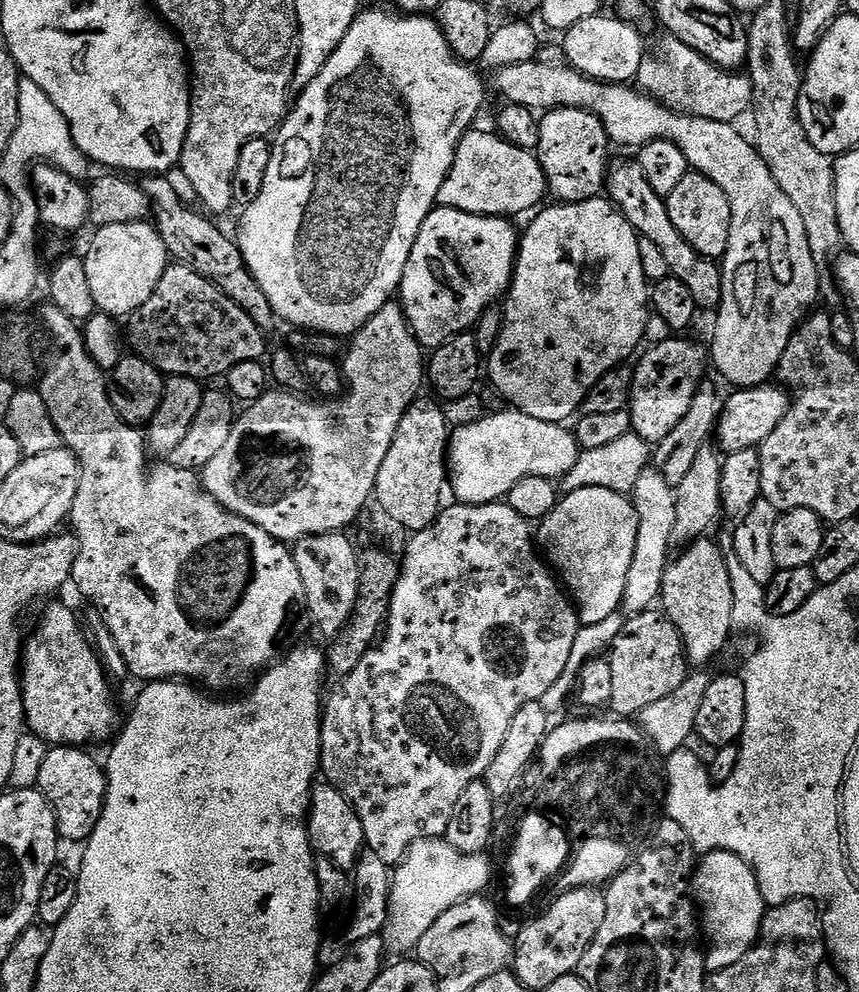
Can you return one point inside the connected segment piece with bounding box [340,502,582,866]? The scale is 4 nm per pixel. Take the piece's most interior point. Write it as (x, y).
(476, 619)

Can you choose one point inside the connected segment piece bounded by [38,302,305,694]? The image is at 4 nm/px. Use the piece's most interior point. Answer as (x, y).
(190, 591)

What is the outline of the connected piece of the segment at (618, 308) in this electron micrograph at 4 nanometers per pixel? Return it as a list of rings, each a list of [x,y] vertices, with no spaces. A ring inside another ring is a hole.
[[[597,198],[577,204],[556,202],[551,206],[553,208],[541,207],[531,217],[533,220],[529,222],[528,229],[525,232],[523,229],[520,236],[520,250],[516,253],[516,273],[512,275],[512,286],[508,289],[506,299],[502,304],[504,325],[501,327],[500,339],[496,341],[496,345],[487,357],[486,376],[492,379],[493,386],[512,403],[509,405],[515,411],[530,414],[530,418],[538,418],[542,422],[564,424],[568,422],[568,419],[571,421],[581,411],[584,399],[588,397],[590,390],[598,382],[598,378],[602,378],[602,374],[606,374],[612,368],[621,367],[632,355],[633,357],[637,355],[636,347],[643,342],[644,331],[648,328],[650,282],[646,274],[642,274],[642,254],[638,254],[640,236],[611,200]]]

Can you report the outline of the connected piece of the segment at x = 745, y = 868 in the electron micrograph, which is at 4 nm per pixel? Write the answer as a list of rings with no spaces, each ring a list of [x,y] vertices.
[[[705,852],[699,857],[690,881],[695,903],[702,913],[702,936],[706,941],[704,967],[709,973],[721,972],[738,962],[750,949],[755,948],[760,938],[766,905],[754,870],[738,854],[733,852]]]

